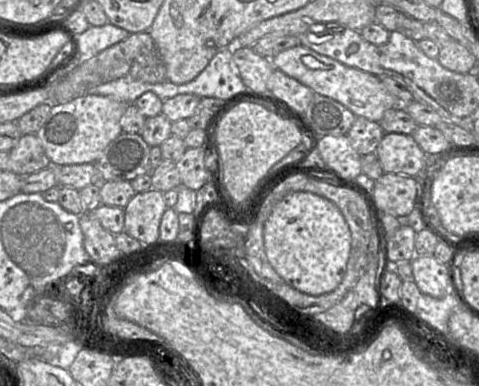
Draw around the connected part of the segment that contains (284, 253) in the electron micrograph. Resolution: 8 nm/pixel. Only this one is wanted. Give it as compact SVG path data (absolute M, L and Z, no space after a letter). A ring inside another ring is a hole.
M294 192L279 201L266 220L264 247L269 263L285 282L302 293L319 296L342 282L350 257L351 232L332 201L311 192Z

